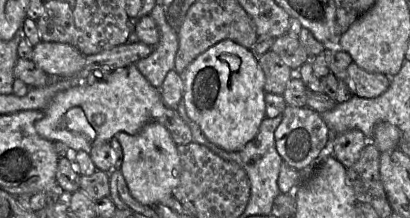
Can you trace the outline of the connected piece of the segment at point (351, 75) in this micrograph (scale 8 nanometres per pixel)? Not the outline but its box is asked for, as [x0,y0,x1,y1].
[347,62,391,98]

